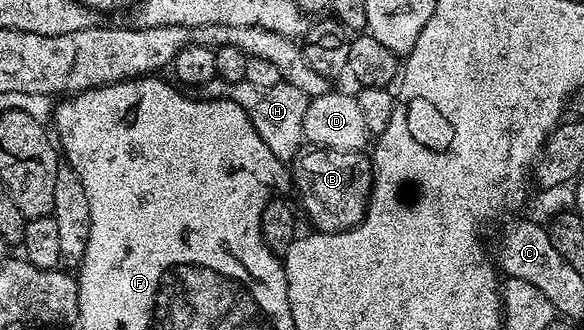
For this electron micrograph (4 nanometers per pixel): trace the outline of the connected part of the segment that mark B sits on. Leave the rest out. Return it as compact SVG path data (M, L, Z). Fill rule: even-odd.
M308 148L308 149L305 149L303 152L297 154L294 161L291 163L290 182L293 182L293 184L296 185L296 194L298 197L300 197L300 206L301 207L299 206L299 209L302 211L302 214L303 214L302 209L304 209L304 214L306 217L308 217L309 224L312 225L309 227L311 227L311 229L313 231L319 232L321 234L340 234L343 230L349 230L350 228L354 228L355 226L357 226L357 224L360 221L362 221L364 219L364 208L365 208L365 206L368 205L368 198L372 194L372 159L371 159L371 157L369 157L369 155L367 153L361 152L359 150L355 150L354 152L338 152L337 150L321 150L319 148Z

